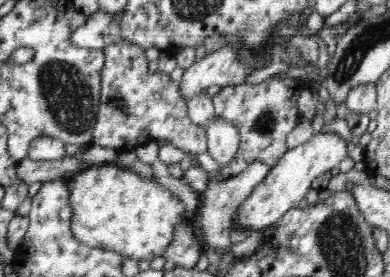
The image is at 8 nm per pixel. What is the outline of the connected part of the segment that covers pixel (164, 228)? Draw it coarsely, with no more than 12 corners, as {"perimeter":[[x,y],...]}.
{"perimeter":[[116,163],[71,178],[75,239],[163,255],[185,204]]}

